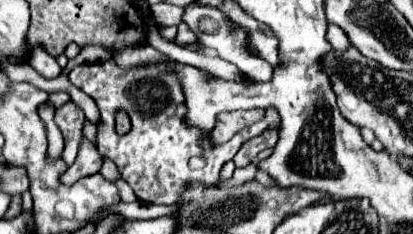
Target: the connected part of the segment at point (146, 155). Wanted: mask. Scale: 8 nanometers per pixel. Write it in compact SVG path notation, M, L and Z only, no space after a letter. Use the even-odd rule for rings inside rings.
M108 59L104 63L84 63L72 69L70 73L72 85L90 95L98 109L98 133L96 147L98 153L106 159L112 159L122 175L122 179L134 189L136 197L144 203L176 203L186 187L194 181L204 185L214 185L220 179L220 169L226 161L230 161L242 143L250 137L256 137L268 125L276 125L280 121L274 109L266 109L266 117L260 123L254 123L232 137L232 141L214 145L214 149L206 151L206 167L202 171L192 171L188 161L192 157L204 157L198 141L204 137L198 129L188 129L184 125L184 95L176 81L176 75L164 65L142 65L132 69L122 69L116 61ZM118 109L126 109L132 121L132 129L126 135L118 135L114 129L114 113Z

